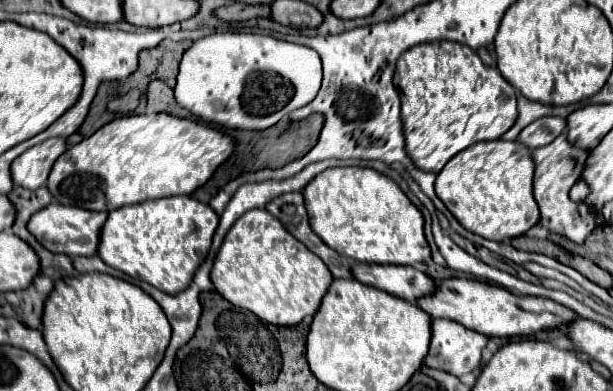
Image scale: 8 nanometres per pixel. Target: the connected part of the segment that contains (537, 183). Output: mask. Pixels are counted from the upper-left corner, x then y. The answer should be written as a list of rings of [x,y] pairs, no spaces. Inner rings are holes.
[[[566,131],[558,135],[550,145],[538,147],[534,153],[534,163],[536,163],[536,173],[534,173],[534,199],[540,205],[540,223],[546,225],[550,231],[566,235],[568,239],[582,243],[586,235],[594,229],[594,209],[590,209],[586,203],[574,203],[568,197],[568,191],[572,185],[580,179],[582,169],[588,159],[588,151],[574,147],[566,139]]]

